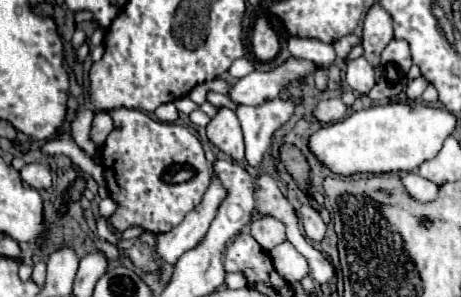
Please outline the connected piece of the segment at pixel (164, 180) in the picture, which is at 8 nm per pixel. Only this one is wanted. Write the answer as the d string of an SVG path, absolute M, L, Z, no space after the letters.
M118 108L108 112L114 122L114 130L108 134L102 148L102 166L104 180L110 192L110 198L118 204L116 212L108 218L110 226L116 232L124 232L130 226L140 226L146 232L164 234L176 228L184 216L198 206L204 192L210 186L210 164L204 158L204 150L198 138L180 124L168 124L152 120L148 114L130 108Z

